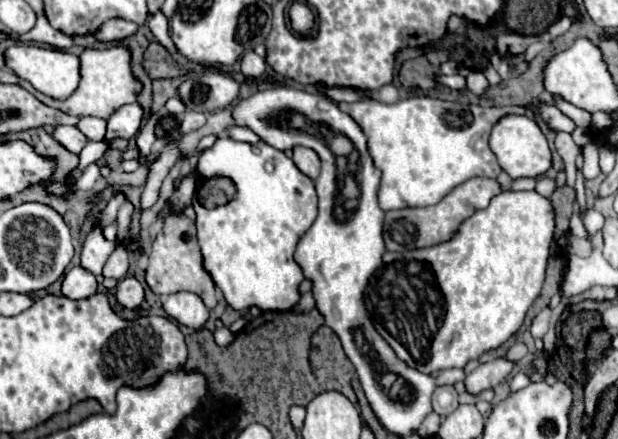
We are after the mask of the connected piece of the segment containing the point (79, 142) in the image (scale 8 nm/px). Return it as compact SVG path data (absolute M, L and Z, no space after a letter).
M56 126L52 132L52 138L72 154L80 154L84 144L88 142L86 136L76 126Z

